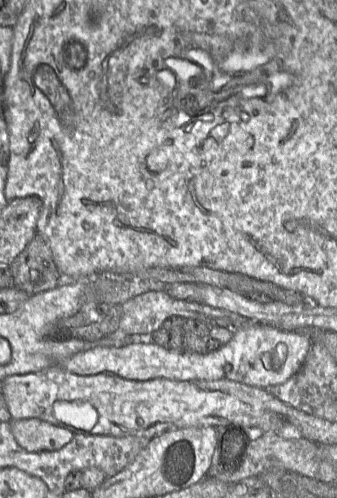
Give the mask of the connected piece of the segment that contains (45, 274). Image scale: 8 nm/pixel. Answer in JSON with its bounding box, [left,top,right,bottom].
[11,234,60,295]

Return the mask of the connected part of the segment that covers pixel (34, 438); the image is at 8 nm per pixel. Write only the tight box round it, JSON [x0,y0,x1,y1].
[9,418,75,452]

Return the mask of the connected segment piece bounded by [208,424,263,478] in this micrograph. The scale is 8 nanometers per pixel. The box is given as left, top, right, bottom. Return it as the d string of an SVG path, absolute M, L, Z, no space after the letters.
M226 424L216 428L216 447L212 457L208 477L231 475L237 471L246 458L247 447L251 440L263 432L256 427Z

